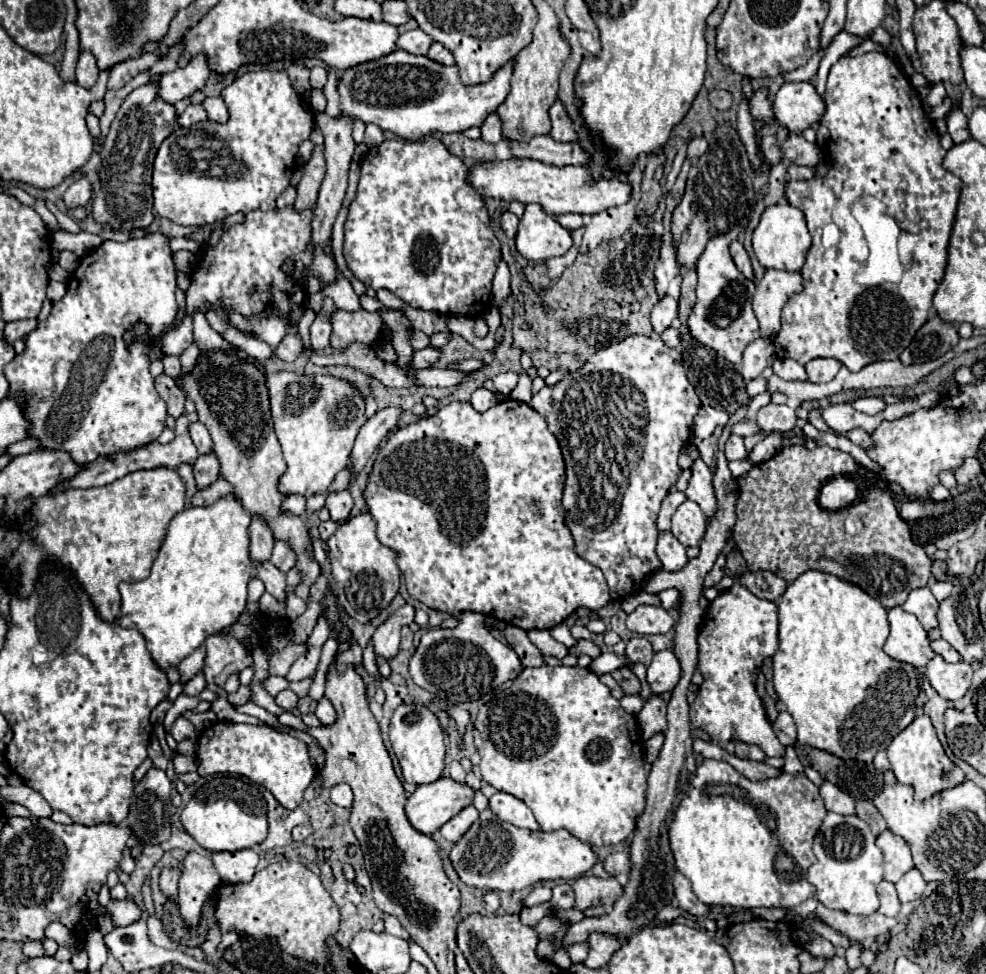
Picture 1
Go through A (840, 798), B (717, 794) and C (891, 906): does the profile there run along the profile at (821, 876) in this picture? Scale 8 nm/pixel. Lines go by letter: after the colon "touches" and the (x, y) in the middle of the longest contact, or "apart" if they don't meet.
A: touches (841, 813)
B: touches (814, 856)
C: touches (877, 894)

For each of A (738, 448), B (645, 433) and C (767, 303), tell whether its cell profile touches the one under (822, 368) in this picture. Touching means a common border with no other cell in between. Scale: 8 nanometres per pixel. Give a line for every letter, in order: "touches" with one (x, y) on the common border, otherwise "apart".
A: apart
B: apart
C: apart

